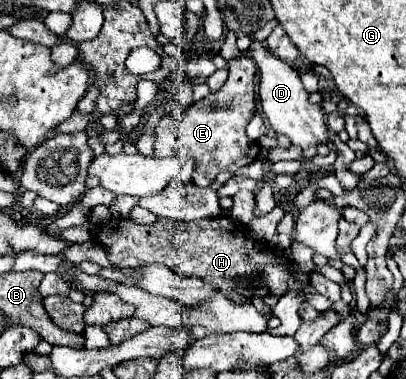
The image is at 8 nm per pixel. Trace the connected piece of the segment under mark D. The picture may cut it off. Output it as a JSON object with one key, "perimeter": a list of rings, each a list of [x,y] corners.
{"perimeter":[[[253,42],[249,46],[249,54],[259,70],[259,102],[273,130],[279,134],[285,134],[293,146],[309,148],[309,146],[325,144],[329,140],[325,112],[321,110],[319,104],[309,102],[309,92],[303,88],[299,70],[275,58],[269,50],[263,48],[261,42]]]}

